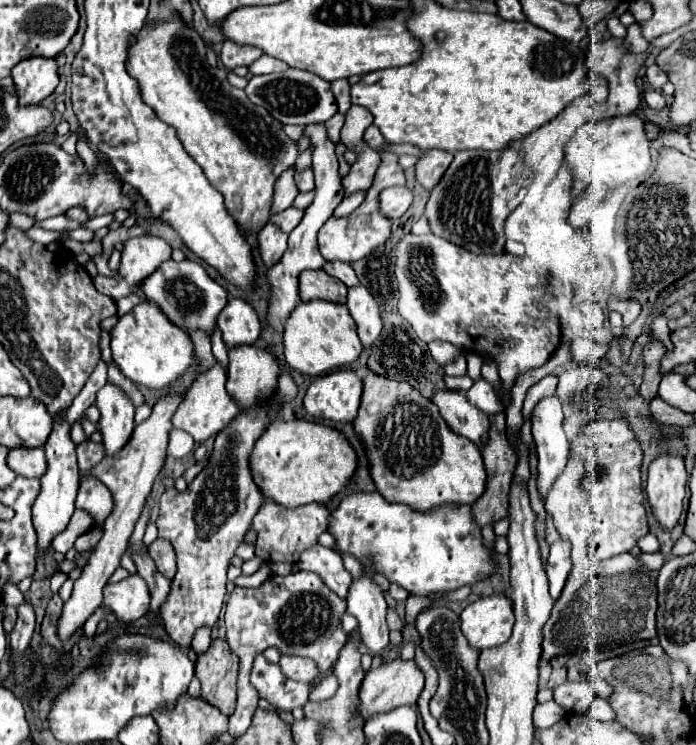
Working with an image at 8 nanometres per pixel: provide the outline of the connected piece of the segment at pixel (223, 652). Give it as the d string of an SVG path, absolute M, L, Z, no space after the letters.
M213 641L209 651L197 659L195 665L195 675L201 681L203 689L203 699L217 707L217 709L235 709L235 699L237 699L237 671L239 671L239 659L229 651L225 641Z

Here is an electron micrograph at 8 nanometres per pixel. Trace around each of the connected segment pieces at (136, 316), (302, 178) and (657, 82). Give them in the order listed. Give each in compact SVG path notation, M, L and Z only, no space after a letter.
M139 303L133 311L119 317L111 329L111 353L119 371L135 385L147 389L167 389L193 363L193 343L189 335L171 325L153 303Z
M303 169L303 171L295 171L295 183L299 187L299 191L311 191L315 187L315 177L313 177L313 169Z
M651 65L649 69L647 69L647 81L649 81L649 85L653 87L653 89L661 89L667 81L669 81L669 77L667 77L667 73L665 71L661 71L657 65Z

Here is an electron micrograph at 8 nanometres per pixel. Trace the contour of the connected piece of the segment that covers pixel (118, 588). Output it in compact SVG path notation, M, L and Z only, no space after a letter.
M129 575L119 583L109 583L103 589L103 605L113 611L117 623L133 623L149 609L149 591L139 575Z

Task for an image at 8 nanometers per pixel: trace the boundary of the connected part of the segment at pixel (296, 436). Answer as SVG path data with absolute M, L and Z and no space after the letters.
M289 419L273 421L267 427L253 447L249 467L265 499L283 507L299 507L313 501L325 503L339 493L355 473L357 455L349 441L335 429L311 421Z

